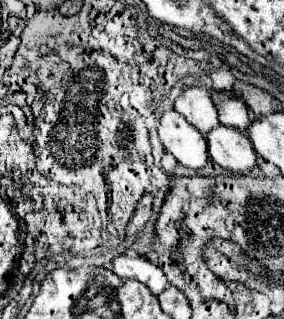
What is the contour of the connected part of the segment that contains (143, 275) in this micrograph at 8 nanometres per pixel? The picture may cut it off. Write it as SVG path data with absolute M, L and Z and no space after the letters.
M119 256L113 260L113 272L125 282L125 280L137 280L141 284L145 284L155 296L161 294L167 288L167 278L163 274L163 270L147 260L147 258L131 258L131 256Z

